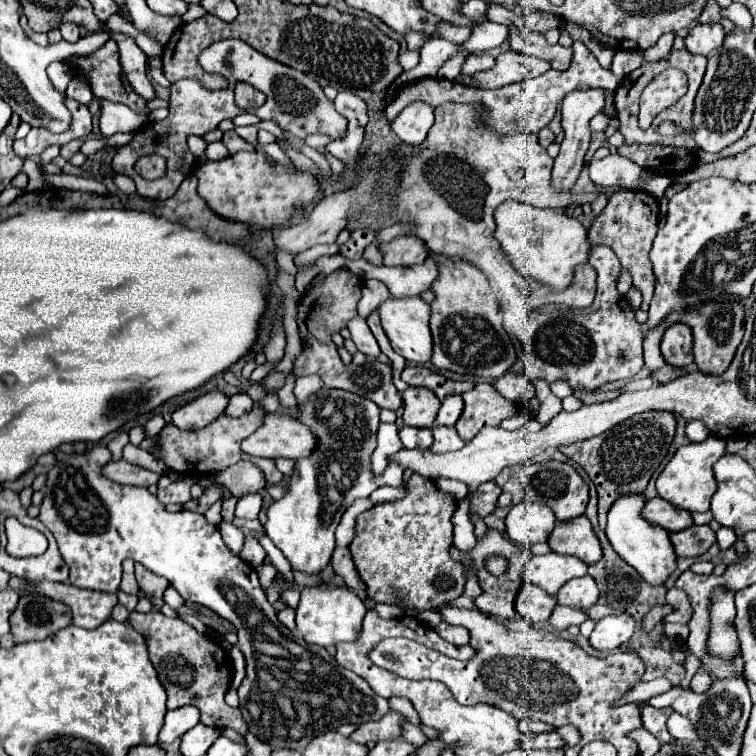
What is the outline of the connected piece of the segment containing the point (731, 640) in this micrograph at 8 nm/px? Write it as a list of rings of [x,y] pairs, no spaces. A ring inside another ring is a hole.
[[[718,586],[710,598],[710,632],[706,650],[708,656],[726,662],[732,662],[740,654],[740,642],[734,628],[734,594],[734,590],[724,590],[724,586]]]

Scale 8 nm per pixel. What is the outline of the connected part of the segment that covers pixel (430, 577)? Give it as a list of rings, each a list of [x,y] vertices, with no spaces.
[[[412,474],[412,478],[406,484],[406,490],[408,492],[402,500],[376,504],[358,516],[356,536],[350,544],[350,552],[362,582],[368,586],[366,592],[370,598],[374,598],[376,602],[400,604],[416,610],[426,610],[426,608],[434,610],[458,598],[464,592],[464,582],[466,582],[464,568],[460,562],[456,562],[450,556],[450,546],[454,538],[452,514],[456,510],[456,500],[450,494],[440,492],[432,480],[420,474]]]

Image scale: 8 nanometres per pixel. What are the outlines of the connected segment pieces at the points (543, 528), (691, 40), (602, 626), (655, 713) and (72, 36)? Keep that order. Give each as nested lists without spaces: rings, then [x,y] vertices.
[[[520,502],[510,508],[506,516],[506,530],[512,542],[520,546],[532,546],[536,542],[546,542],[554,530],[556,516],[548,506],[536,502]]]
[[[718,22],[696,24],[694,28],[690,28],[686,36],[686,50],[690,50],[692,54],[708,56],[712,54],[712,50],[718,50],[724,44],[724,38],[726,38],[726,32],[722,24]]]
[[[612,614],[598,620],[590,644],[596,650],[618,650],[622,644],[626,644],[634,634],[636,622],[632,614]]]
[[[646,704],[642,708],[642,720],[644,720],[644,728],[654,736],[658,738],[662,744],[668,744],[668,742],[678,742],[676,738],[670,736],[668,728],[666,728],[666,720],[670,718],[672,710],[670,708],[654,708],[650,704]]]
[[[64,22],[60,26],[60,32],[62,32],[62,38],[66,42],[76,42],[80,38],[80,28],[74,24],[74,22]]]

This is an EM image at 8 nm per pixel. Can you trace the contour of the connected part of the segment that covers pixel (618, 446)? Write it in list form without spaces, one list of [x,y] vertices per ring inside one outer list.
[[[650,410],[628,418],[628,422],[620,422],[620,426],[614,426],[600,436],[562,448],[562,452],[570,460],[580,464],[588,472],[590,480],[598,490],[598,520],[602,530],[606,528],[606,514],[618,496],[628,492],[644,492],[648,480],[652,478],[660,462],[666,458],[674,432],[676,420],[670,412]]]

